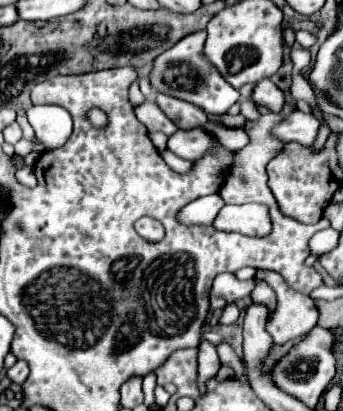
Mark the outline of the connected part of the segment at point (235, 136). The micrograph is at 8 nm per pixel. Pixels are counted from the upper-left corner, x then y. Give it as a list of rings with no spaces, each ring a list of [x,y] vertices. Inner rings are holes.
[[[211,121],[205,125],[207,131],[215,133],[217,135],[217,141],[227,147],[229,151],[237,153],[239,149],[243,149],[247,143],[249,143],[249,137],[243,129],[225,129],[225,127],[219,127],[219,125],[213,125]]]

